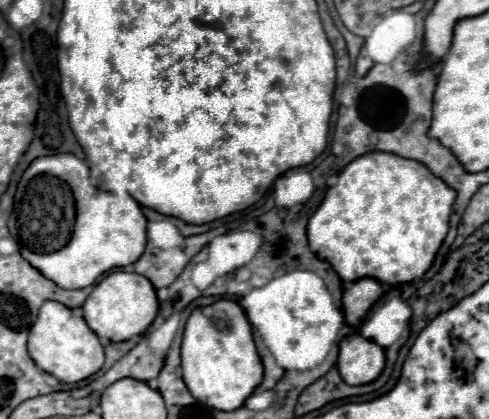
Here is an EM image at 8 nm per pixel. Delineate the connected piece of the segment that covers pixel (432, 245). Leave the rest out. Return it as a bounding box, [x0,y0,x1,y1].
[310,153,456,285]

